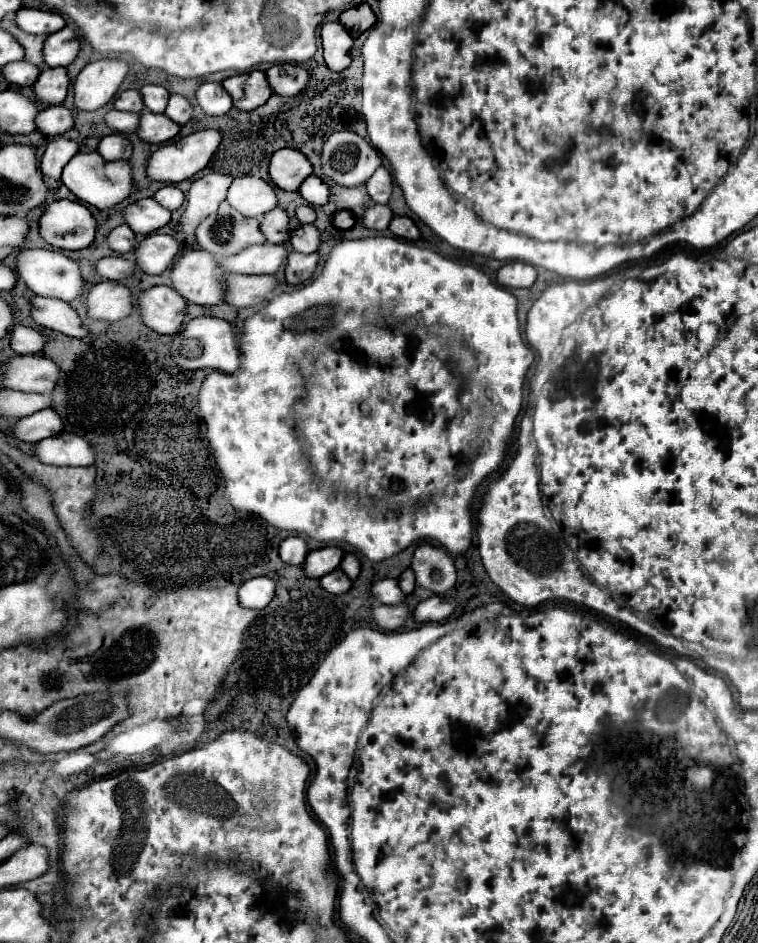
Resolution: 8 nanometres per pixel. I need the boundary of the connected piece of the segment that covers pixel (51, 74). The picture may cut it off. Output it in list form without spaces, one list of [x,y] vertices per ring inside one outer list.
[[[47,67],[47,69],[43,69],[37,83],[33,85],[35,95],[49,105],[63,103],[63,99],[67,97],[67,89],[69,89],[69,77],[67,77],[65,67],[55,67],[55,69]]]

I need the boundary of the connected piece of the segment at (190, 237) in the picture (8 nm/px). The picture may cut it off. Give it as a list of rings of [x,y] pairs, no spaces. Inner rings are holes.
[[[207,173],[191,185],[191,201],[187,193],[187,205],[181,215],[181,227],[187,233],[187,241],[195,243],[197,225],[211,213],[217,213],[219,203],[227,197],[227,189],[233,177],[223,173]]]

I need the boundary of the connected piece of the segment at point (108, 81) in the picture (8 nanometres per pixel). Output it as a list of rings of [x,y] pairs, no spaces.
[[[99,59],[87,63],[73,85],[75,105],[83,111],[97,111],[115,97],[127,73],[129,63],[123,59]]]

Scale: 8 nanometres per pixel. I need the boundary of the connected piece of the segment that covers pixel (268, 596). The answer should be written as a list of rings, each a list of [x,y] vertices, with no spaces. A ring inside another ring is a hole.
[[[253,577],[239,589],[239,603],[249,609],[263,609],[275,595],[275,581],[269,577]]]

